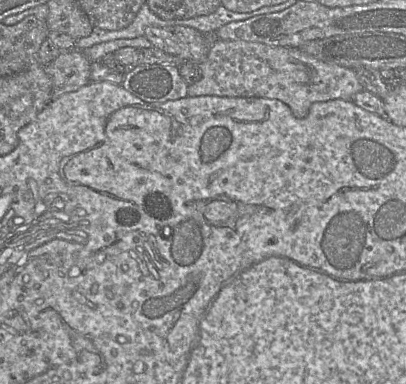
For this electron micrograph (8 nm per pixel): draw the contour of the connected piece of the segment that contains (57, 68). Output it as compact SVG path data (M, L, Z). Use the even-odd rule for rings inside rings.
M80 50L63 51L44 67L53 81L52 100L91 82L91 62Z

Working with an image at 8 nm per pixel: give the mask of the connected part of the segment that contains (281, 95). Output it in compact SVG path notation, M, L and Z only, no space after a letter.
M216 40L210 47L206 59L199 64L201 79L188 86L187 96L219 97L261 97L277 99L285 103L296 118L307 116L315 102L342 99L352 100L353 96L364 90L357 79L355 70L336 64L327 64L306 54L297 47L270 46L259 42Z

